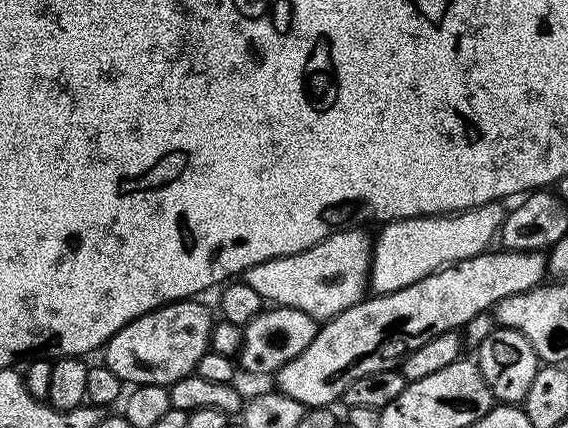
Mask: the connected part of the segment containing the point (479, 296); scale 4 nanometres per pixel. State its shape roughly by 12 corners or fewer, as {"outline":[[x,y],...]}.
{"outline":[[544,252],[456,261],[329,318],[277,370],[311,409],[546,280]]}

